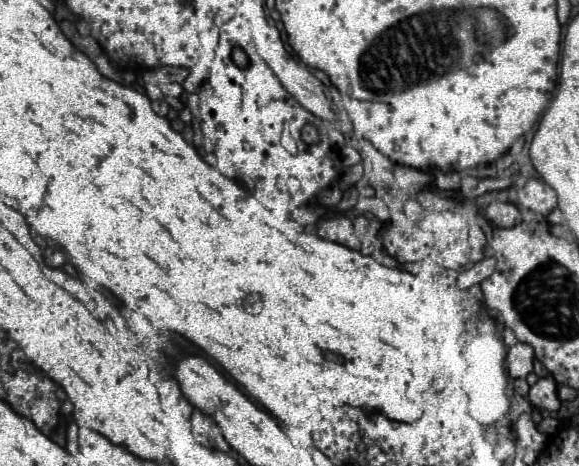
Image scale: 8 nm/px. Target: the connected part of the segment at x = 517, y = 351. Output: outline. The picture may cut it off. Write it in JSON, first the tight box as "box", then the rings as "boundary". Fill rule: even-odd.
{"box":[507,343,535,379],"boundary":[[[517,343],[509,347],[507,351],[507,373],[511,379],[525,379],[533,371],[533,361],[535,361],[535,351],[527,343]]]}

